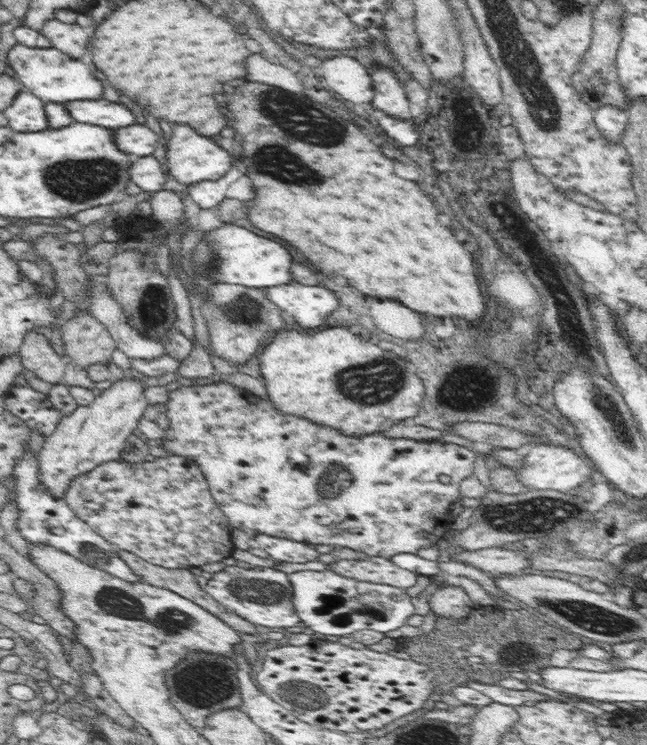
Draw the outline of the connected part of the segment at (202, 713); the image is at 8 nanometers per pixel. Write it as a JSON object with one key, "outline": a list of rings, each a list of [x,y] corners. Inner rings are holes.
{"outline":[[[194,652],[186,656],[176,668],[166,672],[165,685],[169,690],[169,701],[172,706],[181,712],[184,720],[195,729],[206,726],[206,719],[211,714],[221,710],[236,709],[242,704],[238,692],[238,678],[236,678],[238,664],[232,658],[208,652]]]}

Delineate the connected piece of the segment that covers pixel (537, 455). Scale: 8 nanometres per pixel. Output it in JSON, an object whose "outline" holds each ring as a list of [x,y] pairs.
{"outline":[[[537,444],[531,452],[524,456],[523,466],[518,471],[518,481],[528,485],[531,489],[551,490],[566,493],[580,487],[593,473],[594,466],[590,457],[582,458],[570,448],[564,446],[549,446]]]}

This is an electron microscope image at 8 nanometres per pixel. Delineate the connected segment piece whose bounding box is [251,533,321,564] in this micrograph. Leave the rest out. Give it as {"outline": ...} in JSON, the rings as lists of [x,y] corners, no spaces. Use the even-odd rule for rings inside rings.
{"outline":[[[256,533],[251,537],[255,546],[265,550],[279,563],[304,564],[318,560],[318,556],[321,555],[308,543],[291,541],[264,533]]]}

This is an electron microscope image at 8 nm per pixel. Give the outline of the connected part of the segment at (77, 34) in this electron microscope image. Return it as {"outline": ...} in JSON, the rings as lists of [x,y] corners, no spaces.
{"outline":[[[50,18],[50,20],[44,22],[39,31],[48,38],[50,46],[75,59],[84,56],[88,52],[88,40],[90,40],[90,36],[77,23],[66,24],[56,18]]]}

